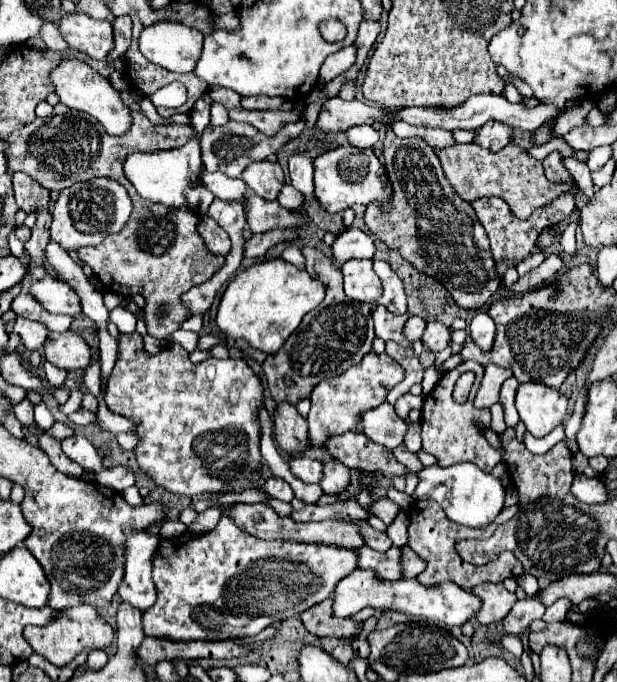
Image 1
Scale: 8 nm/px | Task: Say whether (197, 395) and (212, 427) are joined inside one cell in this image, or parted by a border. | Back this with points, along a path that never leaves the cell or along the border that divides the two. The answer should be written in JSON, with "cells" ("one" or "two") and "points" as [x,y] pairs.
{"cells":"one","points":[[206,409]]}

